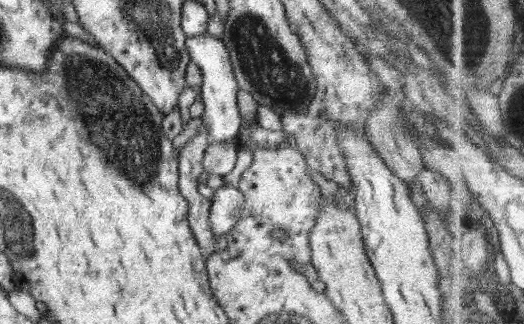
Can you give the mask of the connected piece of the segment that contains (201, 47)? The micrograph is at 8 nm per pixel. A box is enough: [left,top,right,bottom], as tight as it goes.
[186,32,242,147]

